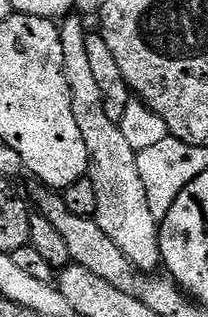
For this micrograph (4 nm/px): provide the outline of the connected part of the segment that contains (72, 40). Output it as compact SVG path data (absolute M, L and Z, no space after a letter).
M65 18L59 24L60 40L62 41L62 61L66 73L66 85L70 89L70 105L74 109L74 121L78 121L78 130L82 133L82 141L86 141L88 175L94 185L94 190L98 193L98 209L94 218L102 229L102 233L106 233L106 237L110 237L110 241L114 241L114 245L118 245L118 249L122 249L122 253L126 253L126 257L132 262L132 266L137 267L139 271L152 273L162 263L160 258L160 233L158 222L150 213L146 188L142 183L141 174L138 173L137 152L130 149L126 137L122 137L120 125L110 121L110 117L106 117L106 109L102 105L102 92L98 89L98 80L94 77L94 72L92 72L86 54L86 37L89 32L84 28L82 20L72 18Z

